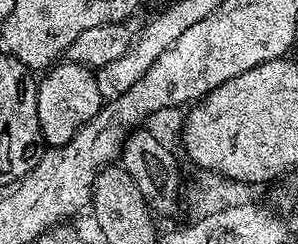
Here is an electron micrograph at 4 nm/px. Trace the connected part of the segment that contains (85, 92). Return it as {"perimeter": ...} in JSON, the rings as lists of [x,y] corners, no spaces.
{"perimeter":[[[63,61],[52,66],[42,76],[44,79],[38,80],[37,121],[42,142],[47,143],[48,148],[65,145],[103,107],[105,96],[95,75],[96,72],[90,67]]]}

